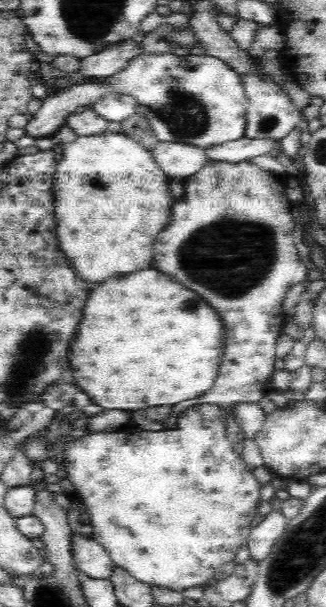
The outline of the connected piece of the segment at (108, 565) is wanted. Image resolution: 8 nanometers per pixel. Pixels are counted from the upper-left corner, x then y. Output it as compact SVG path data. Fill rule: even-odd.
M73 533L72 558L74 566L84 577L90 579L110 579L117 567L106 549L91 537Z

